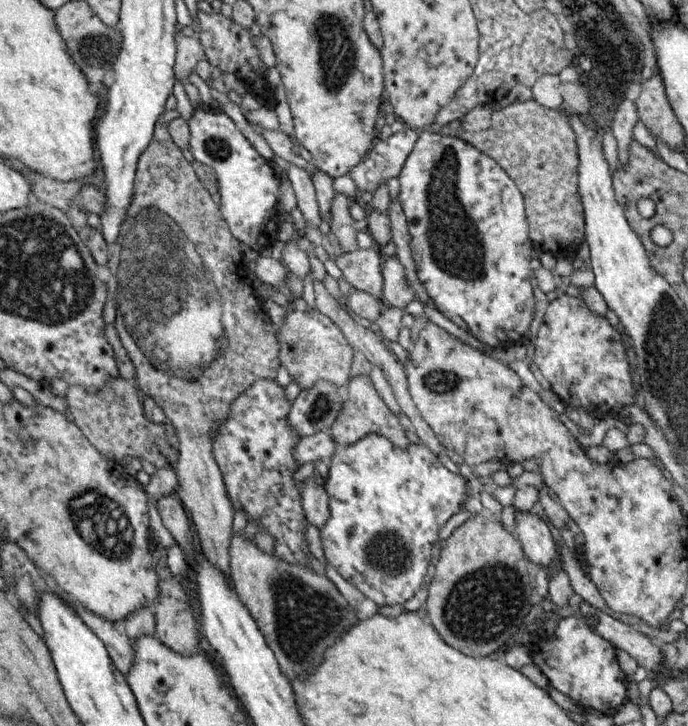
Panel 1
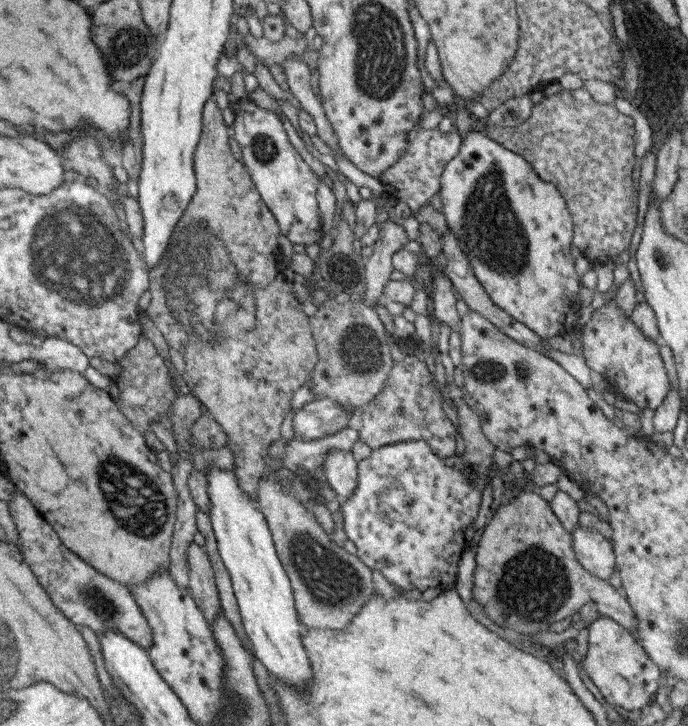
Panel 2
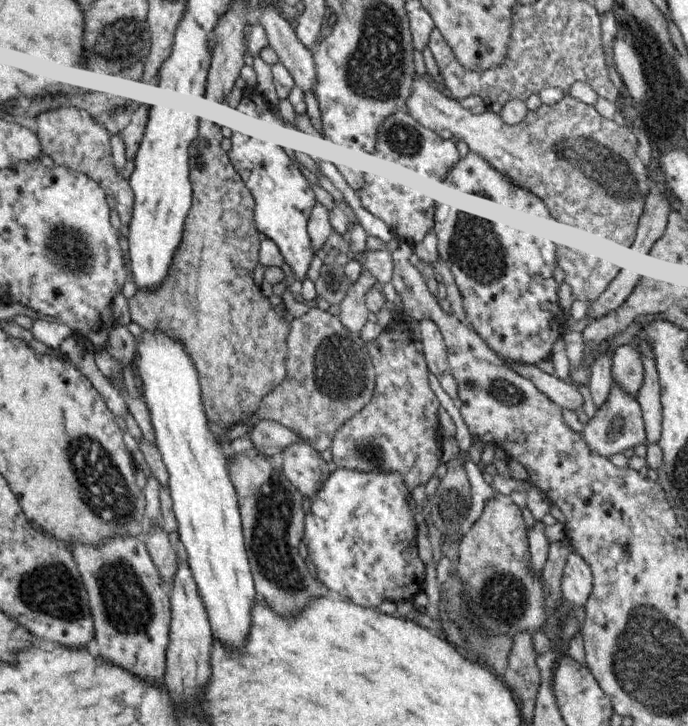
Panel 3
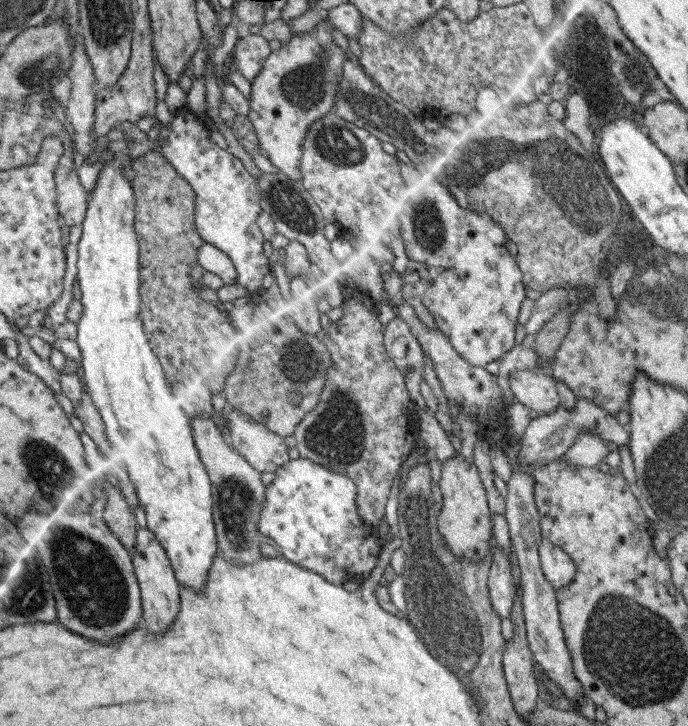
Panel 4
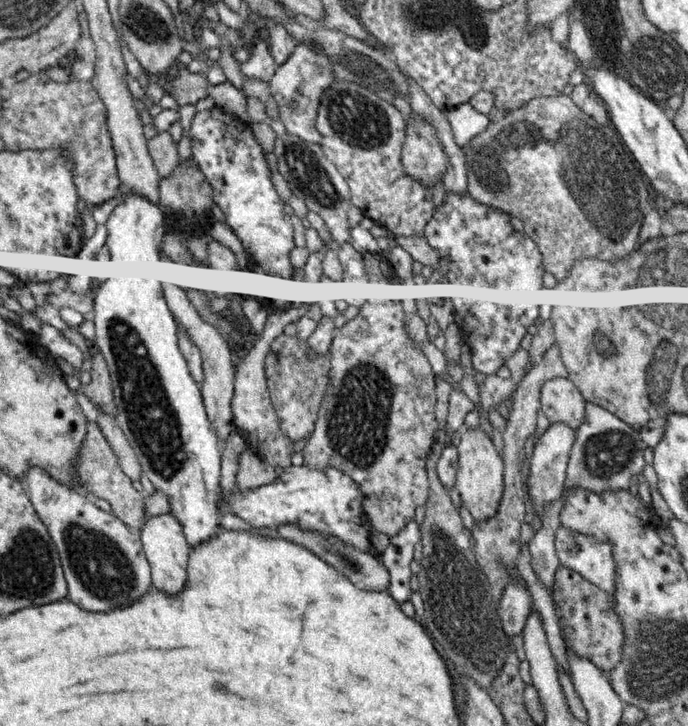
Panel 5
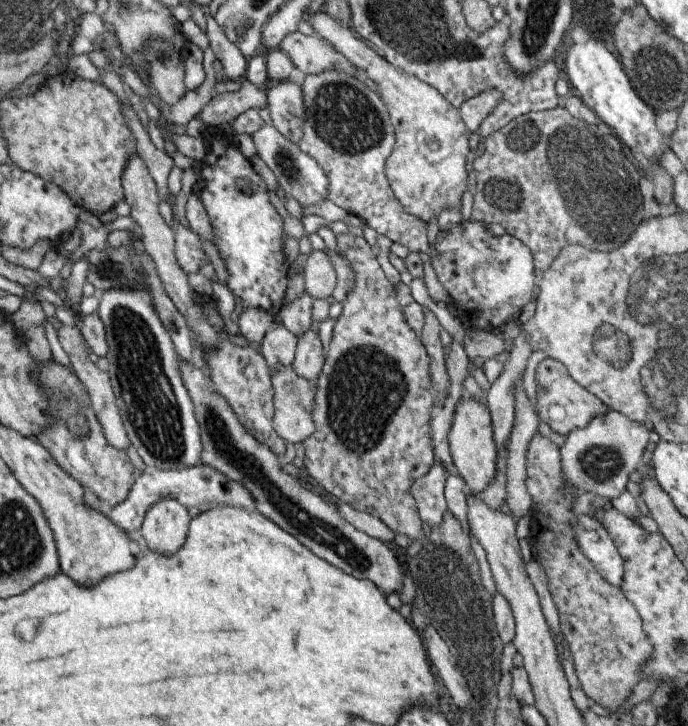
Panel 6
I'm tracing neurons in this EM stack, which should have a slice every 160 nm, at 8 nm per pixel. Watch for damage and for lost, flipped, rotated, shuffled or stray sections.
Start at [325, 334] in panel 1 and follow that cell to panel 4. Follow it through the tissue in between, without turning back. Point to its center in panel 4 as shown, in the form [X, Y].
[280, 373]

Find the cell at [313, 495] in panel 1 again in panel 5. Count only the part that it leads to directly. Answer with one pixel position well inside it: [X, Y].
[252, 411]

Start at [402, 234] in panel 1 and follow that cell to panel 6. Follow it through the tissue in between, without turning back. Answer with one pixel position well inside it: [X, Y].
[563, 405]

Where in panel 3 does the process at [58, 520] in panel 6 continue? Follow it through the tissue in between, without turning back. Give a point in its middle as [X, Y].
[129, 605]

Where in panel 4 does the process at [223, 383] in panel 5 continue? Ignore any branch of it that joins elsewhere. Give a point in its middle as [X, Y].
[238, 493]

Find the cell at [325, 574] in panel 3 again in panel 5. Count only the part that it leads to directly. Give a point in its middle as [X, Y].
[326, 501]

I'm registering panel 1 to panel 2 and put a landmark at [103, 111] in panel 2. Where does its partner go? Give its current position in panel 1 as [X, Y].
[53, 121]

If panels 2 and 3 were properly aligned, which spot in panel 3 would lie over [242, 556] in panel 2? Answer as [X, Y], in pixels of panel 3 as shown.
[215, 569]

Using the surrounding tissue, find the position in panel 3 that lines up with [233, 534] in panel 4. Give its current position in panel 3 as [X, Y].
[259, 543]

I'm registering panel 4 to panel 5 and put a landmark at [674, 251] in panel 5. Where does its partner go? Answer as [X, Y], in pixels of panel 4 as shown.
[650, 264]

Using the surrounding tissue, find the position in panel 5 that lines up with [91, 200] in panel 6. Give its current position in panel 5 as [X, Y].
[91, 193]

